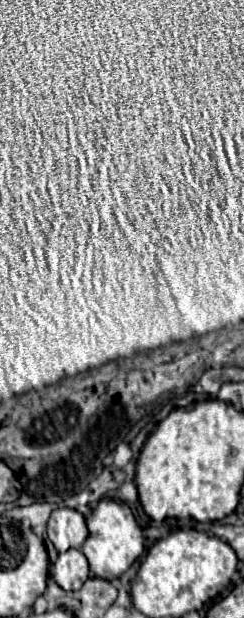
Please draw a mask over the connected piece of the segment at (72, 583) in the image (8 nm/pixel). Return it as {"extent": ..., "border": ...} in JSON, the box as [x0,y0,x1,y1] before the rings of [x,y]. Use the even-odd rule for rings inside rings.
{"extent":[53,549,89,591],"border":[[[69,549],[59,555],[53,565],[53,579],[65,591],[77,591],[89,579],[89,563],[79,549]]]}

